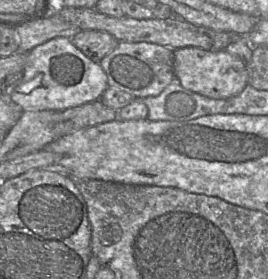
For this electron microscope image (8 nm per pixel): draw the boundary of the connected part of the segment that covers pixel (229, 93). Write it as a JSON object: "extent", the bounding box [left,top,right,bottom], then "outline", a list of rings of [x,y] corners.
{"extent":[173,47,248,99],"outline":[[[197,47],[174,50],[173,69],[181,85],[200,95],[213,99],[226,99],[240,94],[248,84],[246,65],[226,50],[206,51]]]}

